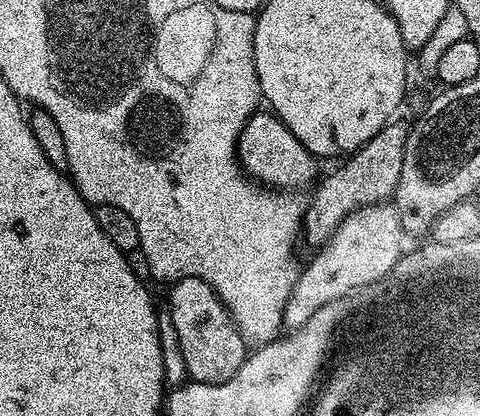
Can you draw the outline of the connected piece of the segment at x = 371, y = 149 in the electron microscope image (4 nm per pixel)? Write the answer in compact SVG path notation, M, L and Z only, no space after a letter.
M391 123L384 126L378 134L364 147L360 147L354 154L347 156L341 162L339 169L334 169L326 178L321 178L322 183L314 193L314 198L309 198L304 218L304 237L314 244L314 247L325 245L331 235L340 227L340 223L352 211L363 209L365 205L380 205L389 202L396 191L396 183L400 183L400 167L404 163L404 147L406 146L407 126Z

